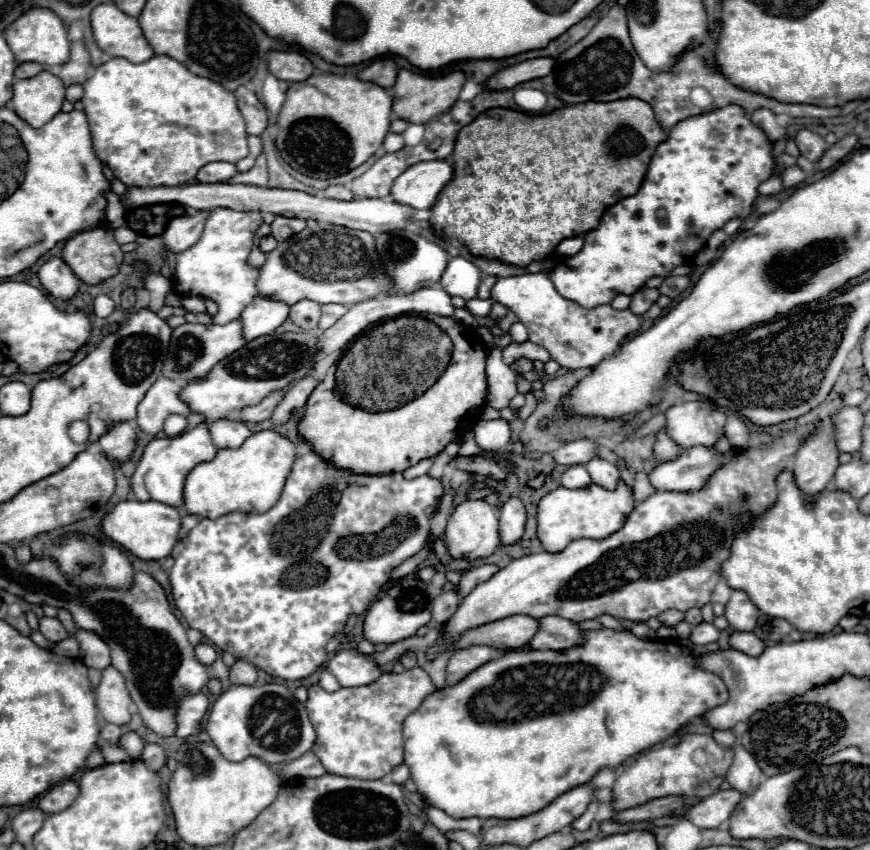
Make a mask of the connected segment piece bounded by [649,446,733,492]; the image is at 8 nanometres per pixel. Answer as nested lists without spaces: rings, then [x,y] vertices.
[[[691,448],[683,450],[677,460],[659,464],[651,474],[651,484],[657,490],[677,490],[677,492],[691,492],[699,490],[707,476],[713,474],[715,468],[729,462],[733,458],[733,452],[727,452],[723,456],[715,454],[713,448]]]

